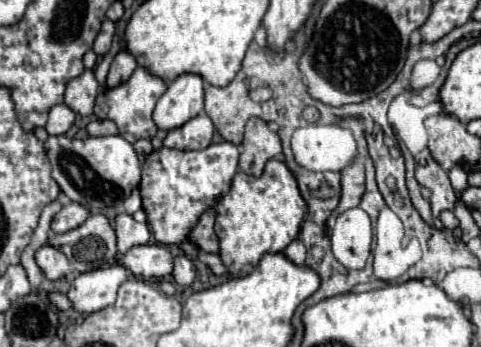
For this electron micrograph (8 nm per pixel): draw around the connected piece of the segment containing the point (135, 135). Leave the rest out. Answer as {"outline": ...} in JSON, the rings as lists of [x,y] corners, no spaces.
{"outline":[[[137,67],[131,75],[131,79],[115,89],[105,89],[99,97],[97,97],[97,103],[95,103],[95,117],[97,119],[109,119],[117,125],[119,129],[119,135],[123,135],[129,143],[135,143],[137,139],[145,137],[153,137],[157,133],[157,127],[151,119],[153,115],[153,109],[155,109],[155,103],[157,99],[165,93],[167,85],[163,79],[151,75],[147,69],[143,67]]]}

